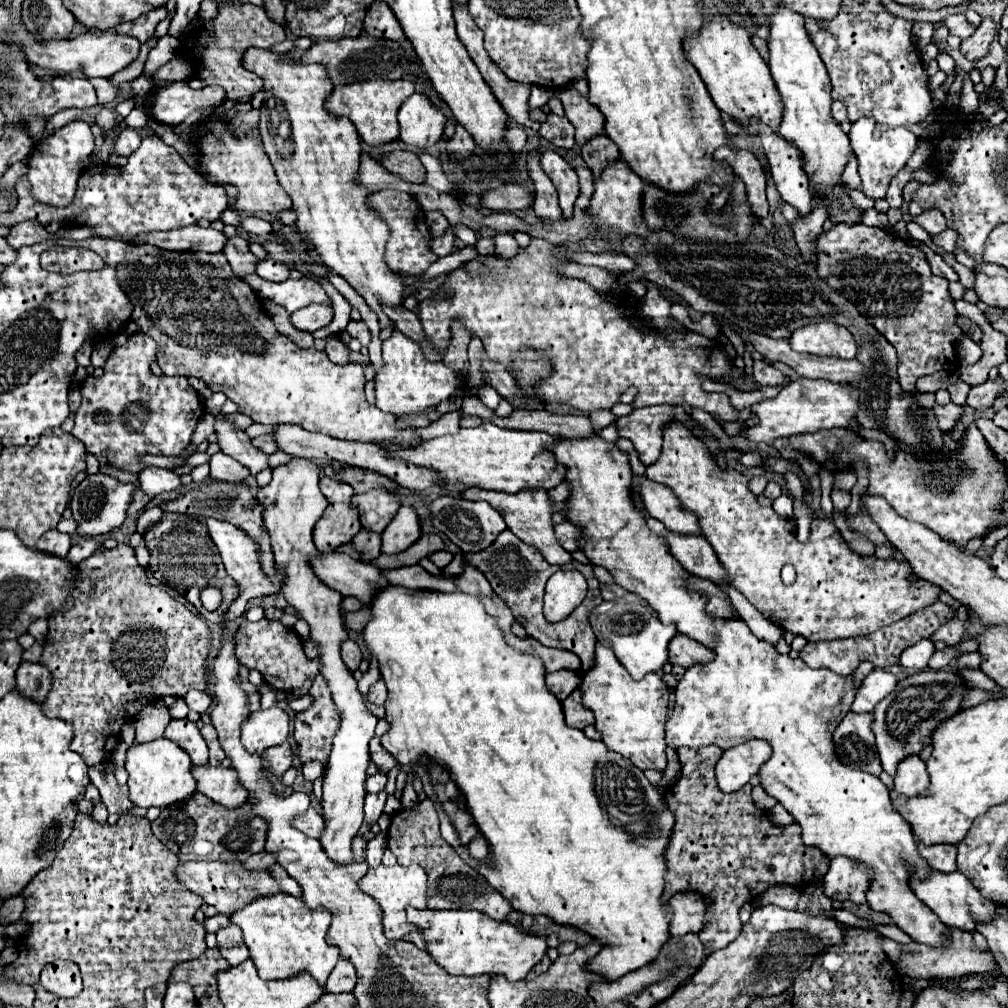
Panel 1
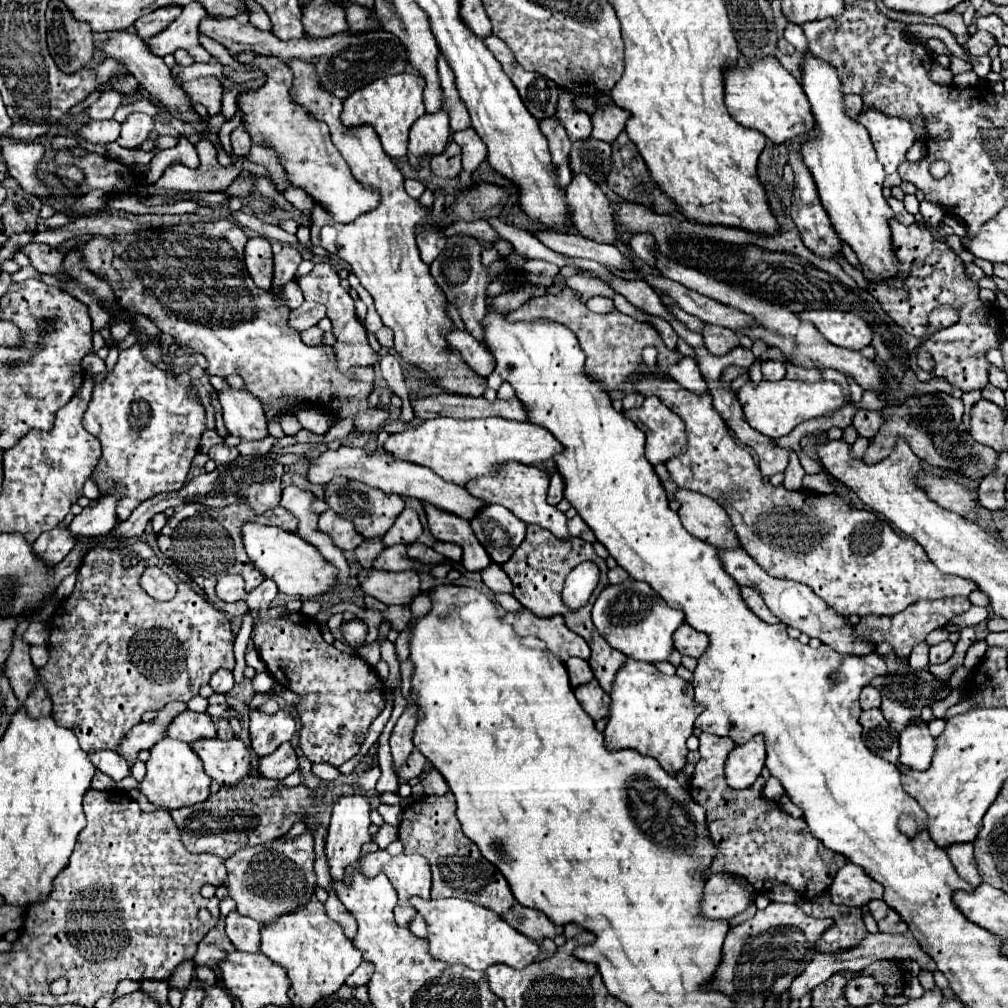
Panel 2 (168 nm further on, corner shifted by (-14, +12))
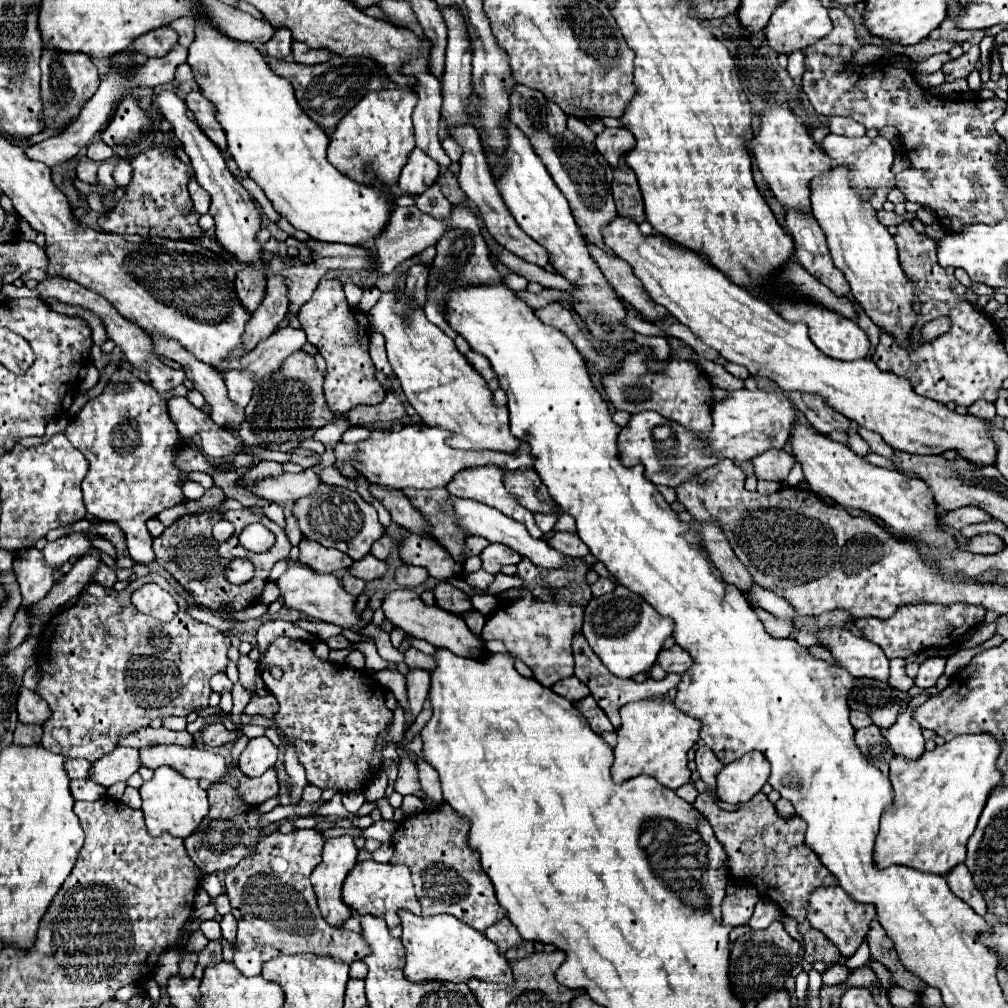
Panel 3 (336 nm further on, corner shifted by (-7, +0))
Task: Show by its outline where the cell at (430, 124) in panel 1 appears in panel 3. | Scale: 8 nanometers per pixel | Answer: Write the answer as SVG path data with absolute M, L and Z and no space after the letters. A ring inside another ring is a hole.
M415 148L411 152L407 166L401 170L399 188L409 196L419 196L429 186L435 184L437 174L439 174L439 164L433 158L429 158L425 152Z

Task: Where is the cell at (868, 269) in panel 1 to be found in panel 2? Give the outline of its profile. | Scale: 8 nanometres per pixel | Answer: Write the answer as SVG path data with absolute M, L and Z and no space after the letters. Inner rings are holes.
M890 220L890 232L892 232L892 248L898 264L902 266L896 276L890 280L868 280L870 294L888 308L888 314L894 318L896 324L900 324L906 332L910 332L916 338L922 338L922 352L930 352L936 368L934 372L924 372L916 364L916 352L912 354L912 370L918 380L928 382L934 376L946 378L952 386L968 390L982 390L988 384L988 366L986 350L998 348L998 332L1004 324L1004 316L1000 310L994 312L992 306L986 306L978 298L978 284L972 282L964 274L962 260L948 248L946 242L940 242L932 236L932 232L918 228L916 224L904 226L898 220ZM940 306L952 306L958 310L958 322L936 330L928 334L930 324L928 316L934 308Z

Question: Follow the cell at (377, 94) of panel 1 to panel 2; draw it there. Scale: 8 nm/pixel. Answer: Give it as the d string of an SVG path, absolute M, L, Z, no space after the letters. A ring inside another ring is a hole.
M402 72L402 74L378 78L372 84L368 84L366 88L352 92L344 100L342 124L348 128L360 126L360 124L370 124L370 126L374 126L376 134L380 136L380 142L382 142L388 156L392 156L392 158L406 156L408 130L414 124L414 120L420 118L424 112L422 92L424 92L424 80L422 80L422 76L416 76L416 74Z

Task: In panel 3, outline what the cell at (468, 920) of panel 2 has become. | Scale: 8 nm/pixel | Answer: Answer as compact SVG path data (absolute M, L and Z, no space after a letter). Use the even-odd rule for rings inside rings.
M407 910L397 912L401 918L401 928L403 928L403 946L407 952L407 964L405 964L405 978L411 982L429 982L429 980L447 980L447 982L469 982L471 978L479 978L483 982L501 982L511 986L513 984L513 972L507 964L507 958L499 954L497 946L481 932L469 928L461 920L449 914L437 914L431 918L415 916Z

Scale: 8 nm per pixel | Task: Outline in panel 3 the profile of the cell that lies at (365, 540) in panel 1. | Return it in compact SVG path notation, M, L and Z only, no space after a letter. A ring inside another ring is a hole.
M345 572L345 576L343 576L343 588L345 588L349 594L359 596L359 594L363 592L363 588L365 588L365 582L359 580L359 578L355 578L355 576L351 576L349 572Z

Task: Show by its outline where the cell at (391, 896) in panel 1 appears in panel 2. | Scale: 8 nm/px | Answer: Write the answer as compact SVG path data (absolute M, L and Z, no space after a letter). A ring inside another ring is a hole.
M376 850L376 852L370 852L362 858L360 862L360 868L366 876L376 876L378 872L384 872L388 876L388 880L392 882L392 886L396 888L398 892L398 904L396 904L396 924L398 926L408 926L412 922L412 918L416 916L414 908L410 906L410 898L412 896L420 896L424 900L430 899L430 890L432 884L432 874L430 869L430 864L426 858L418 856L418 854L400 854L400 856L390 856L388 850Z

